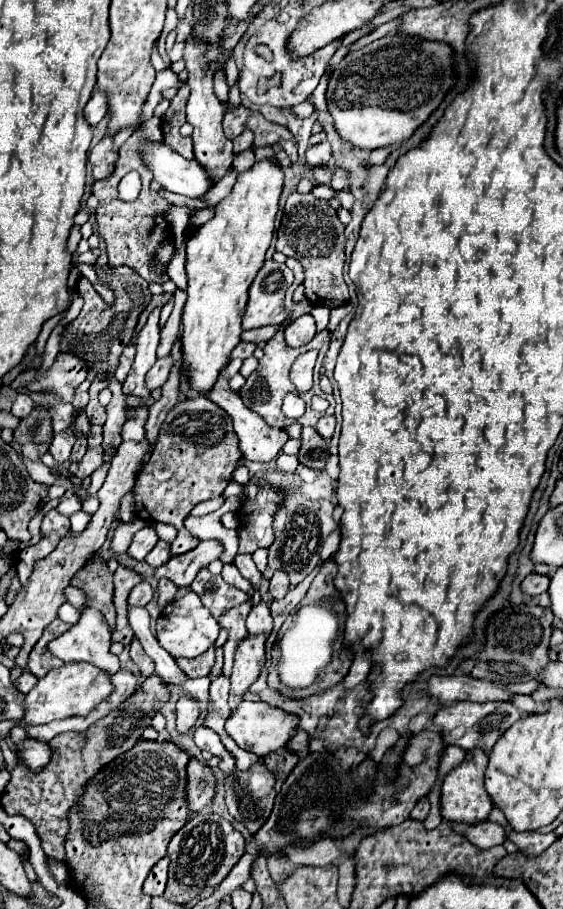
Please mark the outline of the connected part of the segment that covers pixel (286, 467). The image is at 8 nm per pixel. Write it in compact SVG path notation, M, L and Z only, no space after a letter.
M282 453L276 460L276 470L286 474L294 473L298 465L298 455L288 455Z

